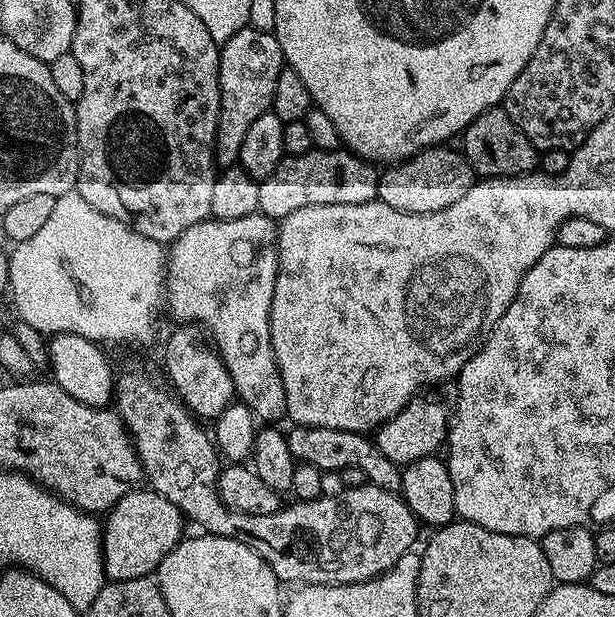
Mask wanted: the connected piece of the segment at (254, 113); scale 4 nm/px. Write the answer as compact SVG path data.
M251 27L231 34L231 38L220 45L219 53L221 109L217 119L215 160L218 165L233 166L237 164L239 146L243 146L243 137L251 122L255 122L259 114L272 109L275 82L286 62L276 36Z

